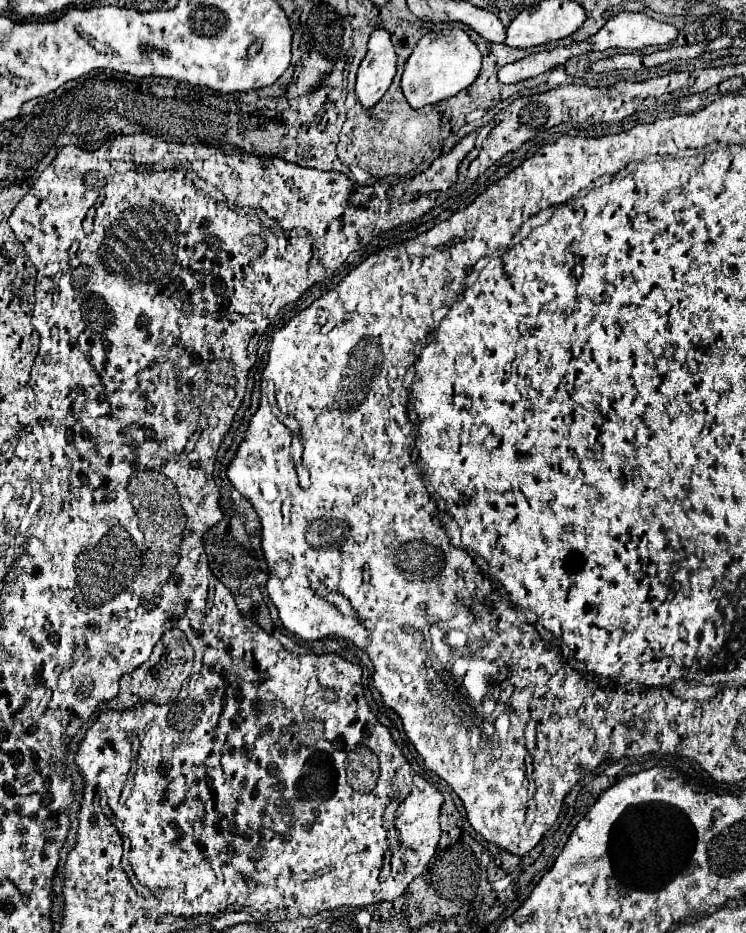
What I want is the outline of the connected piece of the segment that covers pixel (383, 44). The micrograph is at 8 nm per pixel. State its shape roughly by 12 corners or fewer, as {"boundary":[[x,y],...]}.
{"boundary":[[374,30],[356,76],[356,96],[374,106],[392,84],[396,52]]}

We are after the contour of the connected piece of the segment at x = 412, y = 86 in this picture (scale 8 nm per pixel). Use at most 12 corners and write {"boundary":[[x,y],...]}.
{"boundary":[[464,30],[426,34],[402,92],[412,108],[456,96],[480,74]]}

